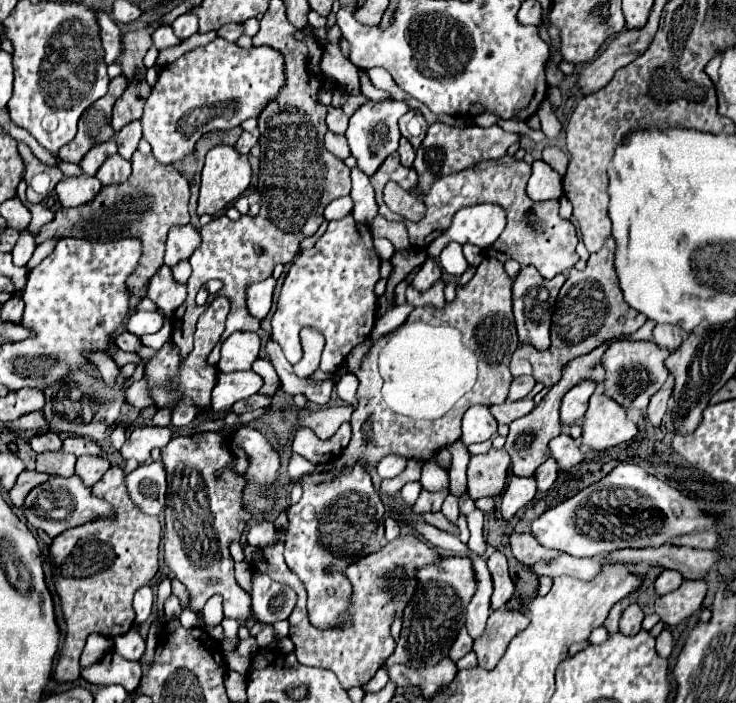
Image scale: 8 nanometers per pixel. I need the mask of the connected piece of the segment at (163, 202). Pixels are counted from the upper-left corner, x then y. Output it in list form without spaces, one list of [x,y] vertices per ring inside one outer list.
[[[141,152],[133,154],[131,164],[133,164],[133,172],[127,182],[117,186],[103,186],[93,202],[87,202],[79,208],[59,208],[55,212],[53,222],[41,228],[35,242],[41,244],[43,240],[53,236],[107,240],[107,238],[137,234],[143,240],[143,256],[139,260],[137,270],[133,272],[133,276],[129,276],[127,282],[137,302],[147,296],[151,278],[163,266],[163,252],[165,252],[165,240],[169,228],[175,224],[189,224],[191,216],[187,212],[189,182],[173,166],[163,166],[153,156],[143,156]]]

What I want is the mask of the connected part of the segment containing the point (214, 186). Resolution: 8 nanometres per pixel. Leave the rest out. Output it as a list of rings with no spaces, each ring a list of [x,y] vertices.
[[[215,146],[213,150],[207,152],[207,158],[205,158],[197,214],[199,216],[221,214],[231,202],[237,200],[237,196],[241,196],[245,192],[249,182],[251,182],[251,166],[249,166],[247,158],[237,154],[237,150],[233,146]]]

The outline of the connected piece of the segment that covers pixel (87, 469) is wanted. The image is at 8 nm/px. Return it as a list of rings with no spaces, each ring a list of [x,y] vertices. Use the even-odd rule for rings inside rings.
[[[81,456],[77,460],[77,468],[75,474],[81,476],[85,486],[93,486],[95,482],[101,480],[101,476],[111,468],[111,464],[101,458],[101,456]]]

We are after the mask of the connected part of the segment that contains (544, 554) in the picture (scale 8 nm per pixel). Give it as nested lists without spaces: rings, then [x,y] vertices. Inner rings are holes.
[[[511,534],[511,550],[513,556],[527,566],[533,566],[533,562],[551,562],[553,558],[561,556],[561,550],[541,546],[533,534]]]

